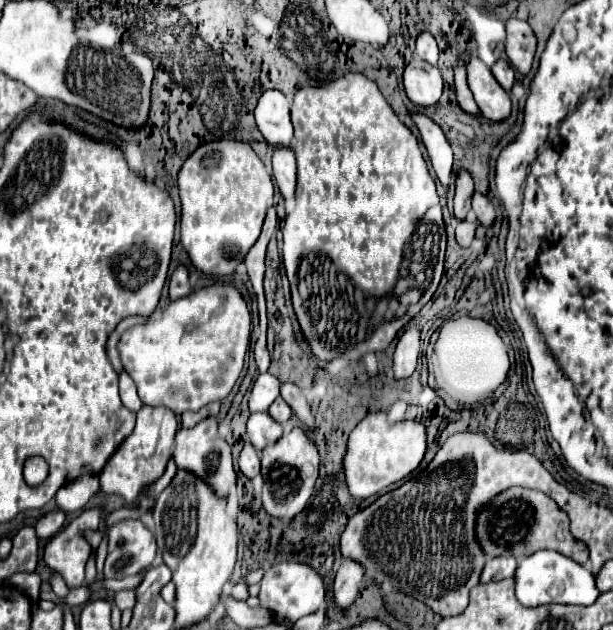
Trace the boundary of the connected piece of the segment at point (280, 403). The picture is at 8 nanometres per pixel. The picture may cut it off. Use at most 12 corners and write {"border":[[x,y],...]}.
{"border":[[279,397],[269,407],[277,423],[285,421],[293,415],[291,407]]}

